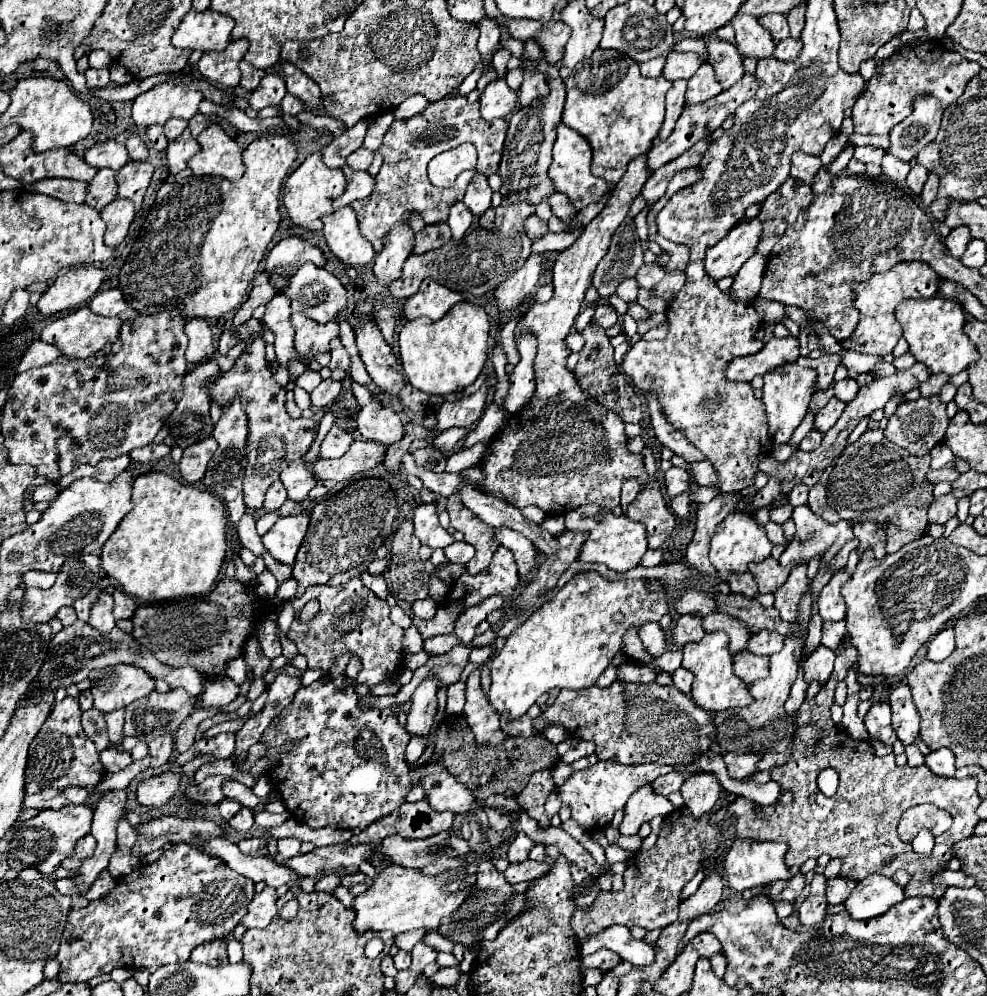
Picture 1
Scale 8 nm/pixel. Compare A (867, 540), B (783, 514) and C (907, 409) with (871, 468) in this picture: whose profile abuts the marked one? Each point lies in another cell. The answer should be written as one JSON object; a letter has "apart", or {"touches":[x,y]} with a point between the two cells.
{"A":{"touches":[877,523]},"B":"apart","C":{"touches":[901,448]}}

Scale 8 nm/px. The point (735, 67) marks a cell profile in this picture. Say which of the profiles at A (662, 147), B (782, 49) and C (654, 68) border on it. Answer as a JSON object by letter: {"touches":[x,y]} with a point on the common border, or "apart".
{"A":{"touches":[734,83]},"B":"apart","C":"apart"}

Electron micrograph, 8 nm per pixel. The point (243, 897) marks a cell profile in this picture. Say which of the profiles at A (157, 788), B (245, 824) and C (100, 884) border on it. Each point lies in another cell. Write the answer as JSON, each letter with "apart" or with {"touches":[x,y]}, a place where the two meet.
{"A":"apart","B":"apart","C":{"touches":[105,894]}}

